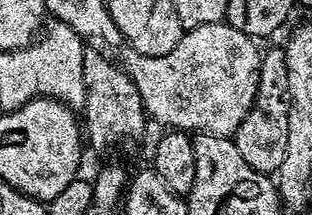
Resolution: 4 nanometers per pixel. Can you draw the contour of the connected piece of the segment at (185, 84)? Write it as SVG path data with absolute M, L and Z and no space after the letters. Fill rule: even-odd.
M225 21L213 22L187 30L182 39L168 52L159 58L131 57L128 73L131 82L142 98L142 108L151 119L163 122L166 128L178 132L197 132L214 134L218 138L230 138L238 126L248 116L254 103L258 87L258 69L262 63L259 43L244 32L232 28Z

